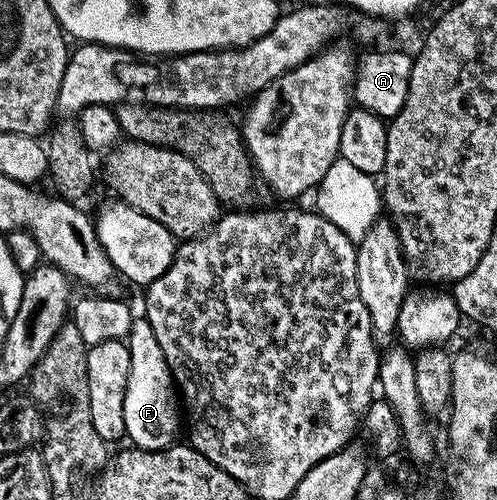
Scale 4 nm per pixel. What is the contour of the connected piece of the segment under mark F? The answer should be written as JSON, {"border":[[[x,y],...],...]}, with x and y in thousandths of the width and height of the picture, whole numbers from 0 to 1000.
{"border":[[[268,634],[254,682],[262,696],[262,752],[254,768],[249,810],[256,882],[266,882],[260,886],[278,900],[332,900],[356,882],[354,866],[366,860],[366,820],[358,810],[346,746],[326,712],[318,672],[310,672],[310,656],[302,656],[296,634]]]}

